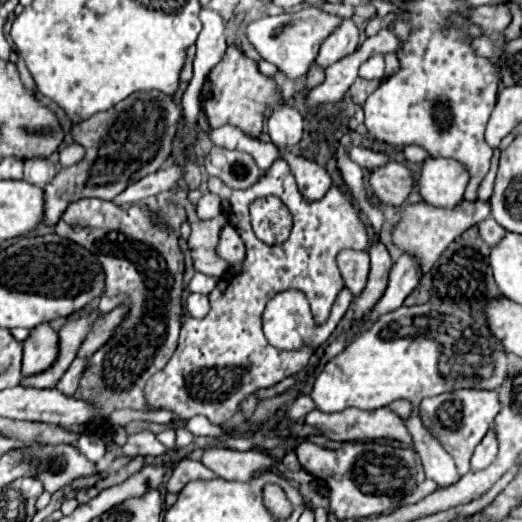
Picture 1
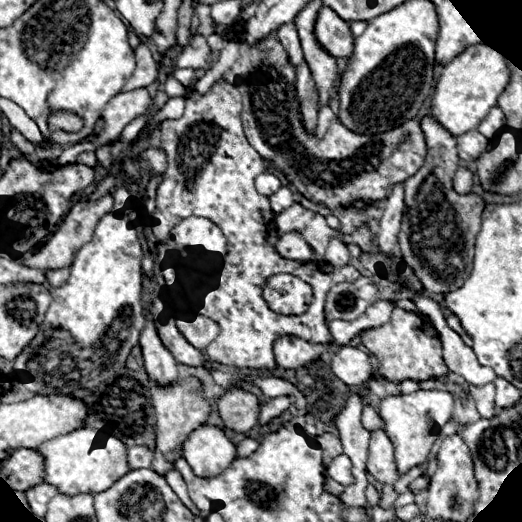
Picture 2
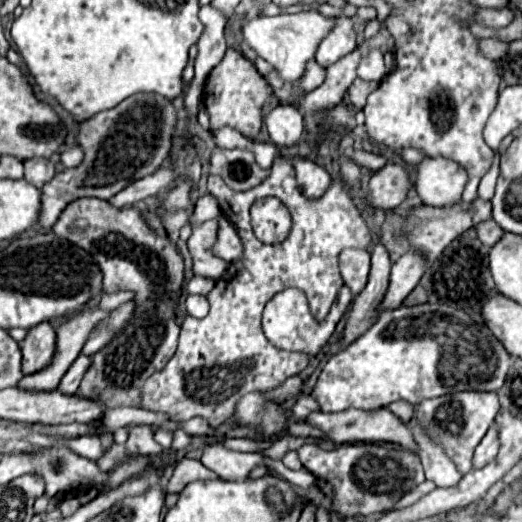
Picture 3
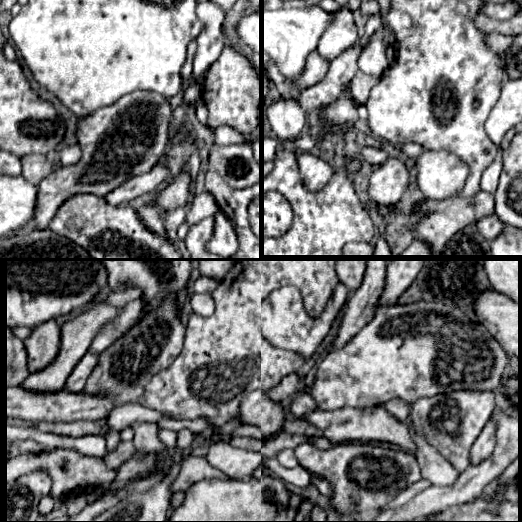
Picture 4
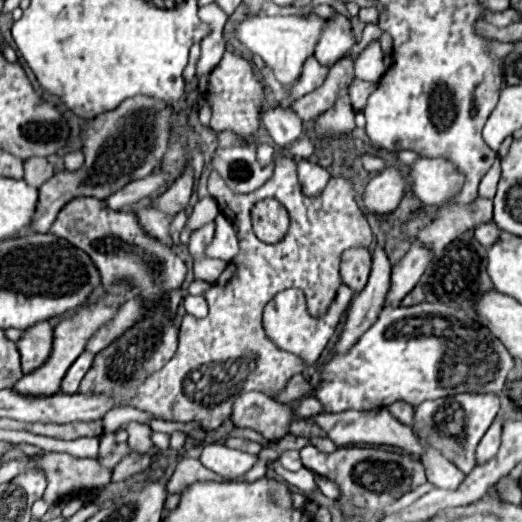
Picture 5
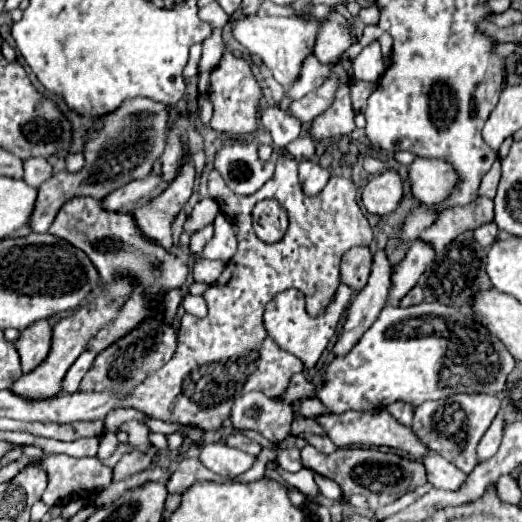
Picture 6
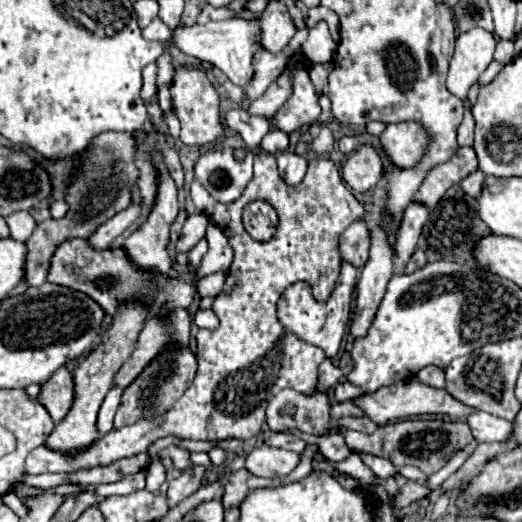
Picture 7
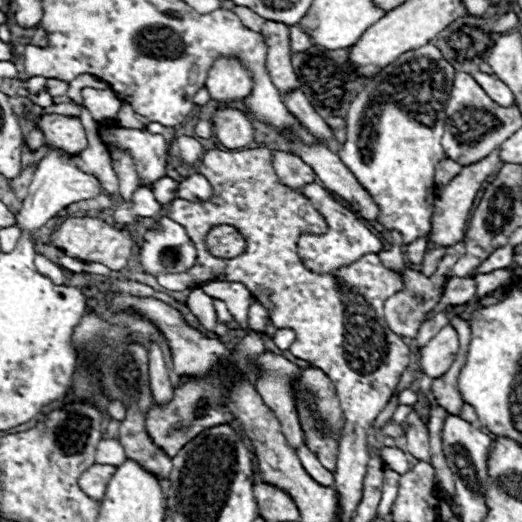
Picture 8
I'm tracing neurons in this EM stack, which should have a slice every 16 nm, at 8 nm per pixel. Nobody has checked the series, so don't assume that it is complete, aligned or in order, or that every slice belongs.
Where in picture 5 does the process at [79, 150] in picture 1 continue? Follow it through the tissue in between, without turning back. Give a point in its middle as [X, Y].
[73, 161]

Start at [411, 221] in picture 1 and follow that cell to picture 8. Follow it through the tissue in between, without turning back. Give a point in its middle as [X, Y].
[279, 59]

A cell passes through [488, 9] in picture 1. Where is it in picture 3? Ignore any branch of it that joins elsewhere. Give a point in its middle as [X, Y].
[496, 18]

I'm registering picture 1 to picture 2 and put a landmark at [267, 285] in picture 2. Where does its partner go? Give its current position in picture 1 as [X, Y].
[276, 241]

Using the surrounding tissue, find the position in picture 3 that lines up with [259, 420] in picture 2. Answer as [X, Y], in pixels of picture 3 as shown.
[385, 162]

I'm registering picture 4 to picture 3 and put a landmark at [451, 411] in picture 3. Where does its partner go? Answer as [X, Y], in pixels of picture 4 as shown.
[447, 409]

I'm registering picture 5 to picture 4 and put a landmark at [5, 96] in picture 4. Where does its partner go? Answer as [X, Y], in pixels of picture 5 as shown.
[7, 99]

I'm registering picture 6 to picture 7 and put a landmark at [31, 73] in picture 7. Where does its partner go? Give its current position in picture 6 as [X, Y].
[81, 25]

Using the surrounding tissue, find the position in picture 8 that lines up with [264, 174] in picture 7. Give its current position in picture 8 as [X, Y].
[187, 215]

